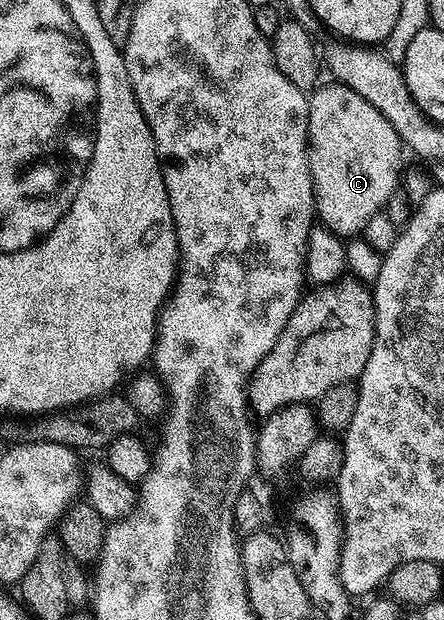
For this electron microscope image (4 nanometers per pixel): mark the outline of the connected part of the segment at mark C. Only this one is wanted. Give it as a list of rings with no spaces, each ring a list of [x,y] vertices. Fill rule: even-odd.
[[[339,82],[331,83],[332,84],[326,85],[325,88],[323,88],[323,86],[317,87],[315,91],[308,96],[308,165],[310,166],[310,174],[312,175],[312,195],[316,197],[314,210],[318,215],[319,221],[325,227],[328,227],[331,232],[335,232],[337,236],[348,238],[353,234],[363,233],[360,231],[362,231],[379,212],[381,215],[381,213],[385,211],[390,194],[394,194],[394,190],[401,183],[402,167],[400,168],[400,150],[402,151],[402,143],[390,122],[388,122],[374,106],[370,106],[370,102],[366,102],[366,98],[362,98],[362,94],[350,90],[346,85]]]

